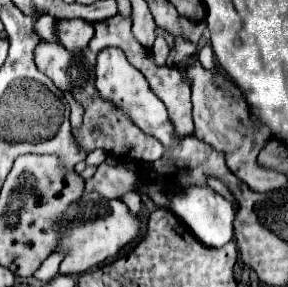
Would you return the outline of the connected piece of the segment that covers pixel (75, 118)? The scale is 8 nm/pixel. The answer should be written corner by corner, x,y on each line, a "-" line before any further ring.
64,92
64,98
68,100
68,104
70,104
70,108
72,108
72,114
70,114
70,124
72,124
72,128
80,128
80,124
82,124
82,108
78,106
76,100
72,100
72,94

